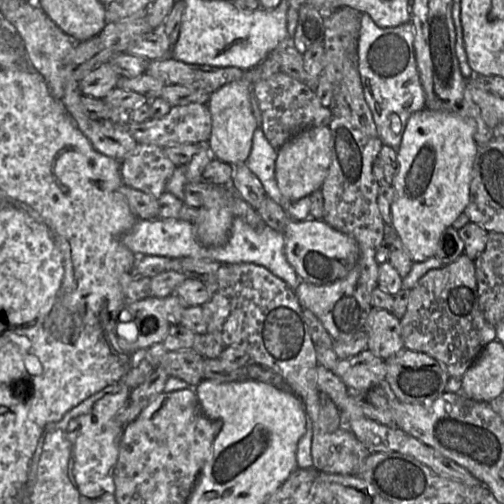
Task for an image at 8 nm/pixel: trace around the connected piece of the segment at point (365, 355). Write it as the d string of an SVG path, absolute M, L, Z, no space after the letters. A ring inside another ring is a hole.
M368 349L349 359L339 359L332 372L349 389L369 390L386 383L386 363Z

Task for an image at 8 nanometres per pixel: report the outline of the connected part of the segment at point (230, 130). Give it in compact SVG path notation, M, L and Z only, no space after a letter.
M242 77L211 94L208 103L212 116L209 150L213 157L233 166L246 163L252 149L253 135L257 129L250 102L250 91L254 84Z

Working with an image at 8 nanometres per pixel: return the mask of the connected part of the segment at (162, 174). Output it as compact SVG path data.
M138 143L122 161L120 172L125 186L158 199L176 168L163 148Z

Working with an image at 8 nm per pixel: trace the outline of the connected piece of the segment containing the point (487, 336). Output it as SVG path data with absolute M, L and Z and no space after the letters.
M464 253L453 263L433 269L410 289L407 310L400 320L404 348L427 354L439 361L450 377L462 378L483 348L496 340L496 327L490 324L479 308L474 260Z

